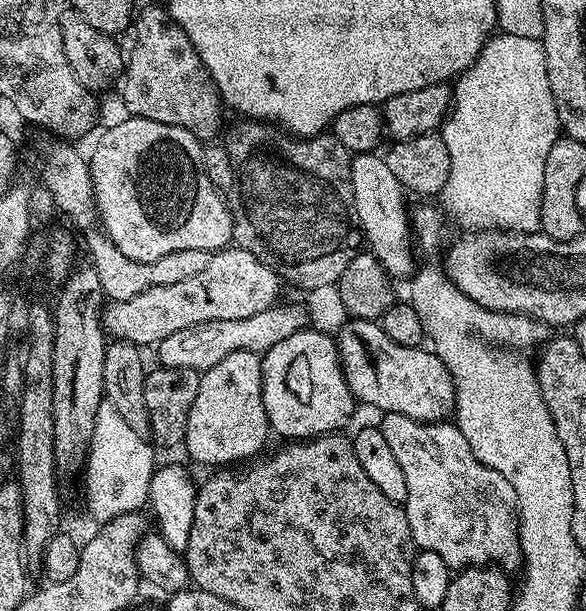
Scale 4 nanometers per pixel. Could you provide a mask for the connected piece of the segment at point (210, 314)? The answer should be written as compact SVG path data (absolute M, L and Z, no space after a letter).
M229 246L212 253L210 262L206 262L200 273L182 282L142 290L142 294L129 300L111 301L103 309L102 323L109 337L137 346L155 346L162 342L162 338L170 338L170 334L178 334L178 330L186 330L202 322L262 314L262 310L273 307L281 299L280 287L282 281L270 266L254 258L254 254L244 248Z

